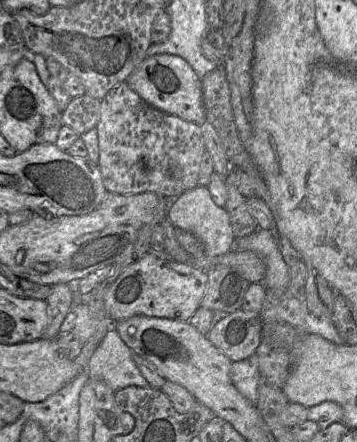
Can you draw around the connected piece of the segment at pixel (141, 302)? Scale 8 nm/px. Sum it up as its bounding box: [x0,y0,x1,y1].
[105,252,207,322]

